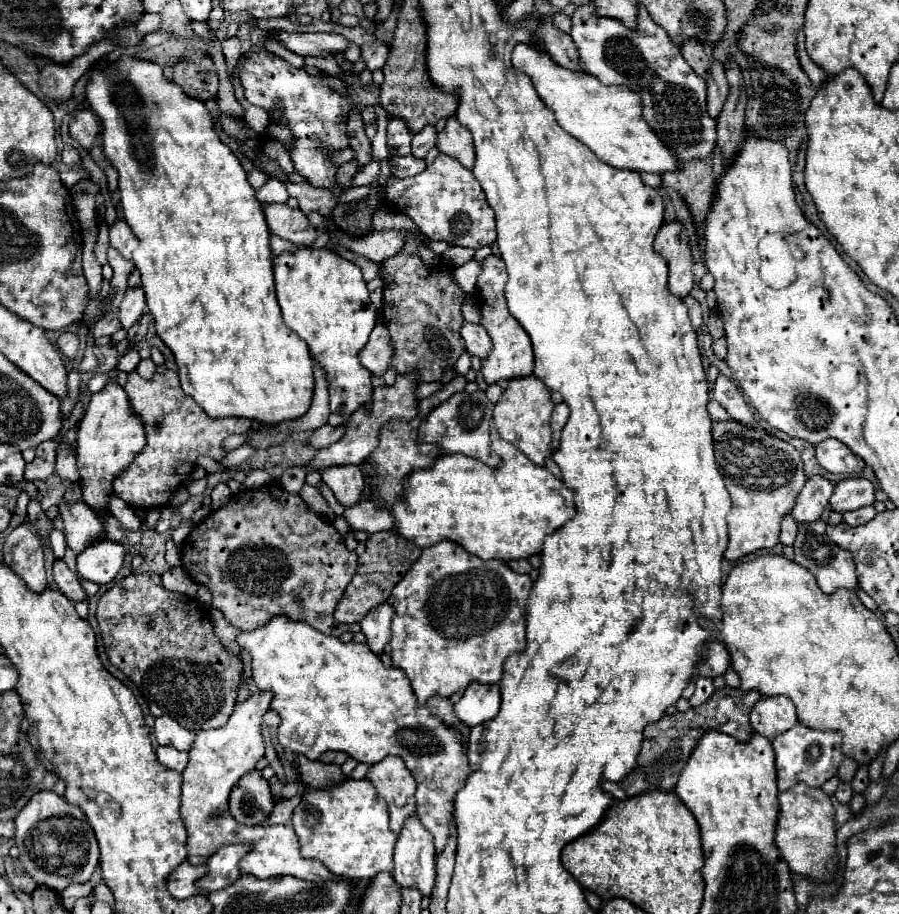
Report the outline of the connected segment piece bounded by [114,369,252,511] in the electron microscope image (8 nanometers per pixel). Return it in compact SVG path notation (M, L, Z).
M158 369L152 379L142 379L136 371L132 371L124 389L134 411L146 423L148 443L134 463L114 479L114 491L138 511L166 507L176 489L186 483L198 457L206 455L216 461L224 459L228 451L222 447L222 443L232 433L248 433L252 427L252 421L244 417L208 417L204 409L182 391L178 373L170 369Z

